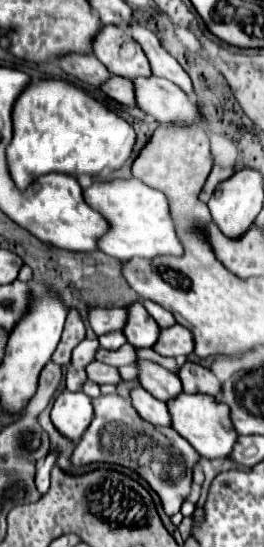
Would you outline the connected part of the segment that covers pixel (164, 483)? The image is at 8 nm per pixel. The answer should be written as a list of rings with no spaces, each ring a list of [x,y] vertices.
[[[102,394],[92,400],[94,418],[84,436],[80,438],[72,462],[74,464],[92,464],[92,462],[114,462],[138,472],[152,490],[160,496],[162,506],[168,516],[176,514],[190,494],[192,484],[192,468],[198,462],[198,452],[180,436],[174,434],[172,428],[156,428],[146,424],[130,400],[114,394]]]

